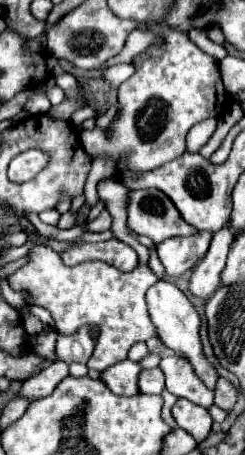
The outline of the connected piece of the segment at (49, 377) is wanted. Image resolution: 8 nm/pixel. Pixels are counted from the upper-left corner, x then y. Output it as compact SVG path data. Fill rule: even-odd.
M52 364L52 366L48 366L46 370L42 370L38 376L26 380L26 382L22 384L18 396L20 396L20 398L26 398L26 400L30 400L30 402L40 400L40 398L48 396L48 394L56 388L56 384L58 384L60 380L64 380L66 376L68 376L68 366L66 366L66 364Z

